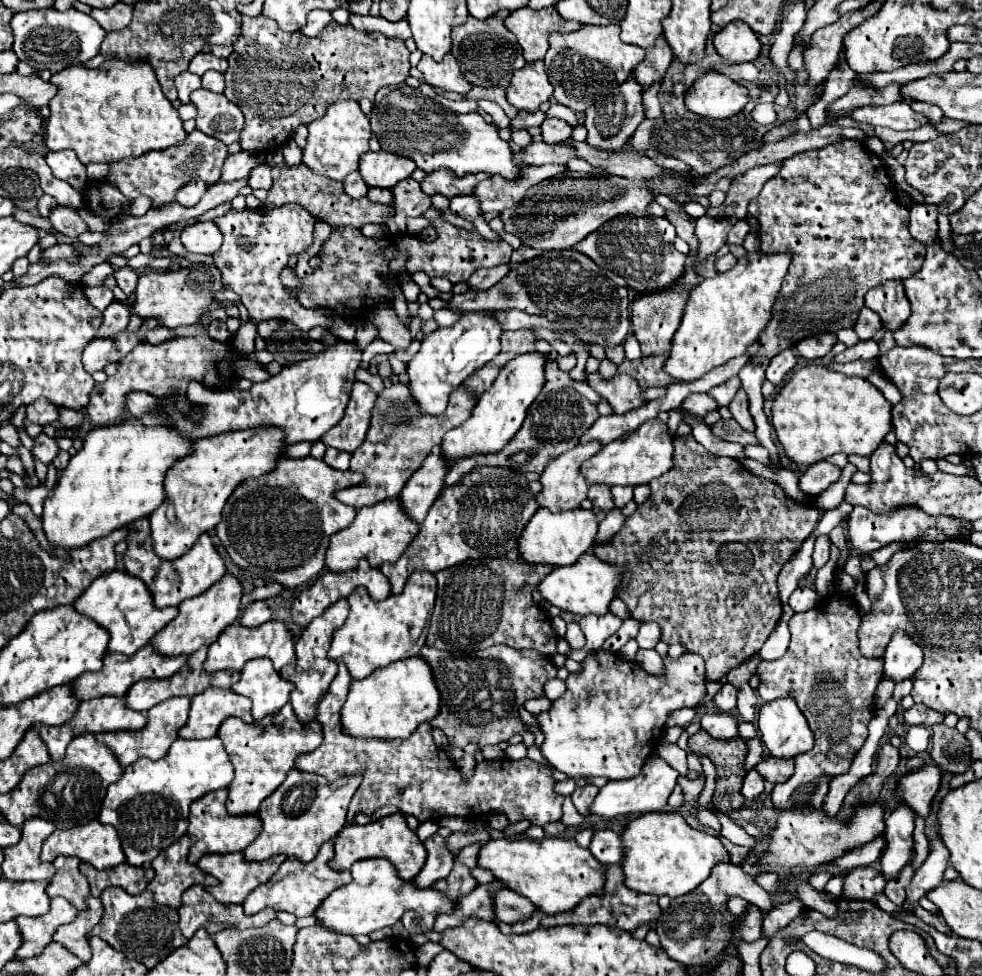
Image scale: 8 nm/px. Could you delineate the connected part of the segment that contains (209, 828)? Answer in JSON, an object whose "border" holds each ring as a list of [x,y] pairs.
{"border":[[[217,790],[205,794],[201,800],[193,802],[191,816],[189,816],[189,836],[195,836],[197,842],[193,844],[189,852],[189,862],[197,864],[197,860],[205,854],[229,854],[229,852],[243,852],[261,832],[261,820],[257,814],[253,816],[229,816],[225,810],[227,802],[227,790]]]}

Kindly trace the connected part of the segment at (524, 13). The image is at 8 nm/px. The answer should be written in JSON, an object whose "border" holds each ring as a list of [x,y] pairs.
{"border":[[[525,6],[521,10],[511,12],[505,18],[505,28],[517,36],[527,62],[543,60],[543,56],[549,48],[549,44],[547,44],[549,34],[553,34],[553,32],[567,34],[567,32],[577,30],[579,26],[581,26],[579,22],[561,18],[555,8],[543,8],[537,12],[537,10],[531,10]]]}

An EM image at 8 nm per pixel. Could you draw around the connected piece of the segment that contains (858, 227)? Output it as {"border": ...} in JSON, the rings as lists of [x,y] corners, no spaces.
{"border":[[[841,140],[827,144],[819,150],[809,150],[795,154],[783,162],[783,168],[775,178],[765,182],[761,194],[749,204],[749,216],[759,220],[759,240],[763,252],[793,252],[789,272],[783,280],[779,298],[773,304],[773,318],[767,328],[759,334],[759,357],[745,364],[739,372],[743,390],[749,396],[751,416],[755,420],[755,436],[759,444],[769,450],[773,464],[779,464],[777,448],[771,438],[771,426],[763,412],[763,394],[761,384],[765,380],[765,370],[770,359],[785,348],[793,348],[797,340],[805,336],[817,336],[817,332],[837,334],[841,328],[853,328],[859,310],[865,304],[865,292],[879,286],[885,280],[905,280],[921,270],[925,258],[925,246],[911,238],[907,230],[909,210],[903,208],[891,190],[891,184],[879,178],[879,170],[885,168],[883,160],[863,148],[859,140]]]}

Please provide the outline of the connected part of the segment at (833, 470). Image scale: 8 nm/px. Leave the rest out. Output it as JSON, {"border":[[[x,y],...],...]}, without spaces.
{"border":[[[817,462],[813,466],[807,468],[807,472],[799,478],[799,488],[807,494],[807,496],[819,496],[821,492],[825,492],[833,482],[837,482],[841,474],[841,468],[831,464],[831,462]]]}

